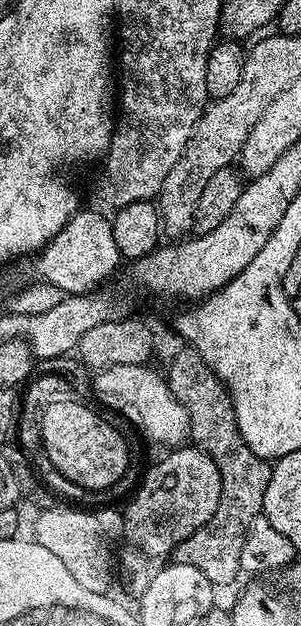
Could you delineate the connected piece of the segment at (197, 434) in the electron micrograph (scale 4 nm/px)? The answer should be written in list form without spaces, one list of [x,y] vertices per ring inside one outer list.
[[[181,347],[185,348],[179,349],[169,364],[169,372],[167,371],[169,389],[171,394],[175,394],[175,398],[183,406],[183,410],[187,410],[189,435],[192,443],[196,447],[202,448],[215,462],[215,466],[219,466],[221,497],[211,522],[207,522],[183,542],[174,546],[171,560],[174,564],[195,566],[195,570],[199,570],[199,574],[203,574],[203,578],[207,578],[214,586],[233,584],[236,582],[237,576],[242,575],[239,554],[243,554],[243,538],[247,538],[247,530],[251,526],[251,522],[255,522],[255,518],[262,515],[263,494],[267,494],[267,482],[271,482],[271,464],[259,454],[255,454],[255,450],[251,450],[251,446],[247,446],[247,442],[243,442],[243,434],[239,434],[239,422],[235,418],[235,406],[224,382],[215,375],[211,366],[207,366],[207,362],[203,362],[203,358],[198,354],[196,348]]]

